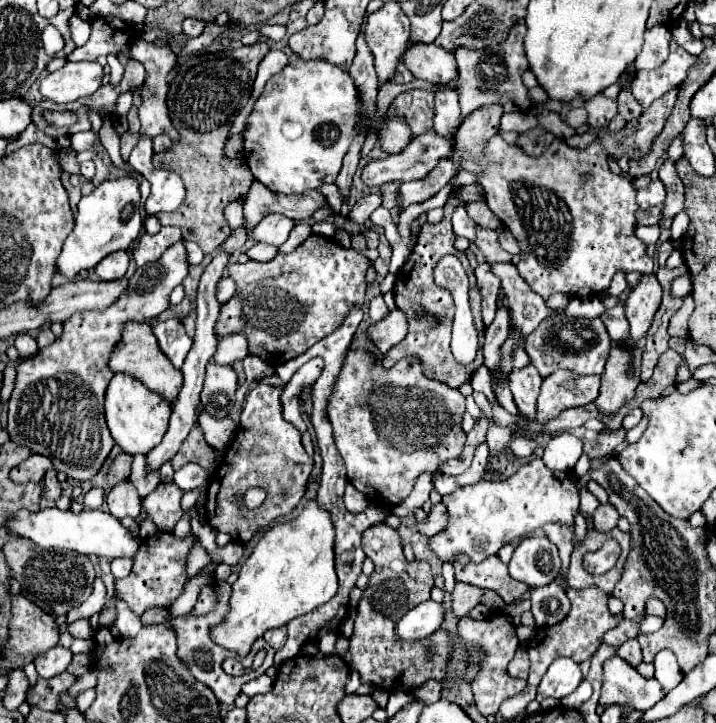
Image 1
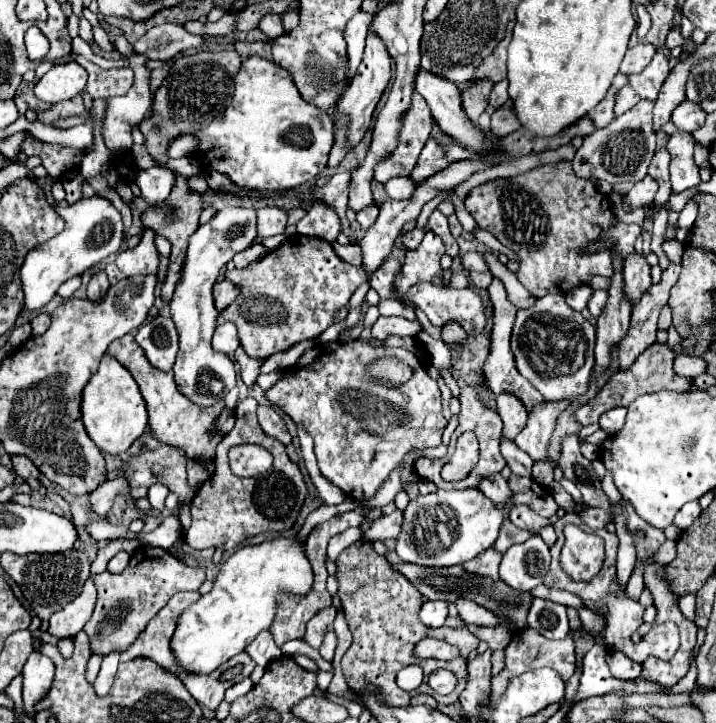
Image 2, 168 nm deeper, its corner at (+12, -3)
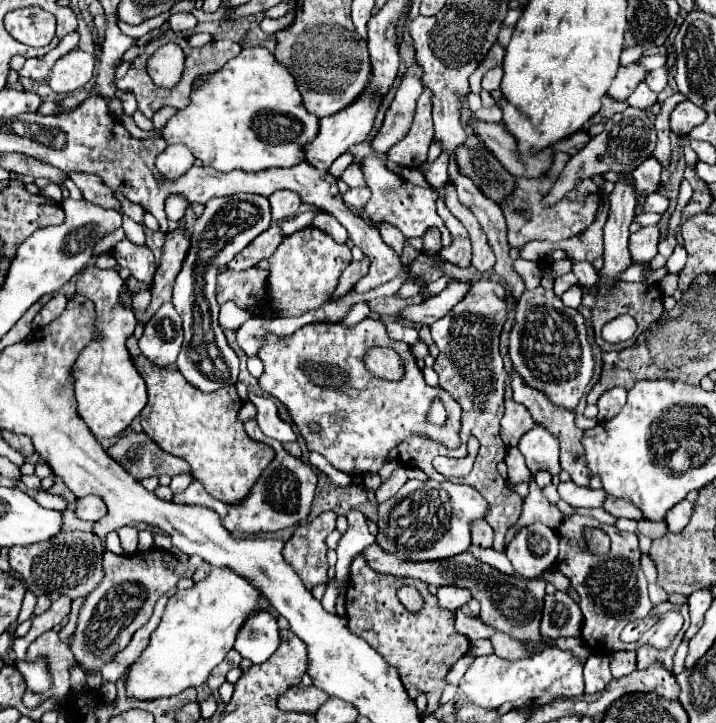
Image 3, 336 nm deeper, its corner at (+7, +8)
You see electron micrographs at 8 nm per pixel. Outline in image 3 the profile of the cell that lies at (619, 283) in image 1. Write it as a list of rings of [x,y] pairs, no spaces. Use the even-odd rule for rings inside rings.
[[[577,286],[569,288],[569,290],[561,296],[561,302],[563,302],[565,306],[569,306],[569,308],[577,308],[577,306],[581,304],[581,290],[579,290]]]

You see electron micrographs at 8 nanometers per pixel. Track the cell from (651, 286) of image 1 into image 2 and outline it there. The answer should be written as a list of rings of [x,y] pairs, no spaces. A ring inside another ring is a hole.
[[[630,255],[622,267],[624,277],[624,297],[636,305],[636,299],[644,295],[644,291],[652,285],[650,281],[650,265],[642,255]]]

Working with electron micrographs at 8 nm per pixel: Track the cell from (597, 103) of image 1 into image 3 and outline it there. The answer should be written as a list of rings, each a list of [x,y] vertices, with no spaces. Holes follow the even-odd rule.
[[[641,64],[621,66],[609,88],[609,96],[615,100],[627,100],[627,96],[645,80],[647,74],[649,74],[649,70]]]

